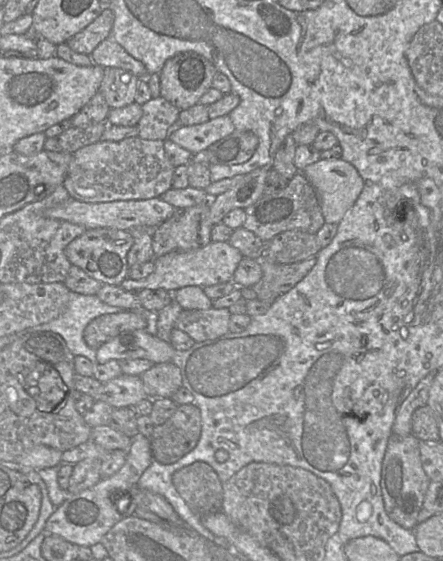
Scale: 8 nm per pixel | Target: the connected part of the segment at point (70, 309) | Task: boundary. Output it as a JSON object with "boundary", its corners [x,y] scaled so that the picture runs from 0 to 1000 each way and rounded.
{"boundary":[[[158,519],[151,549],[131,567],[36,594],[59,597],[86,590],[124,592],[147,606],[167,635],[190,635],[208,647],[221,649],[219,622],[201,619],[190,608],[190,586],[205,570],[221,563],[278,554],[284,553],[235,540],[217,526],[185,526]]]}

